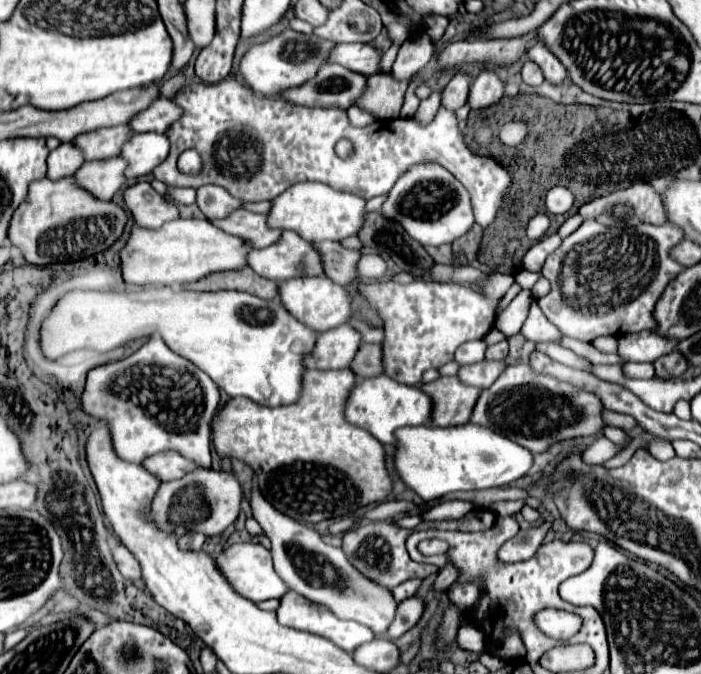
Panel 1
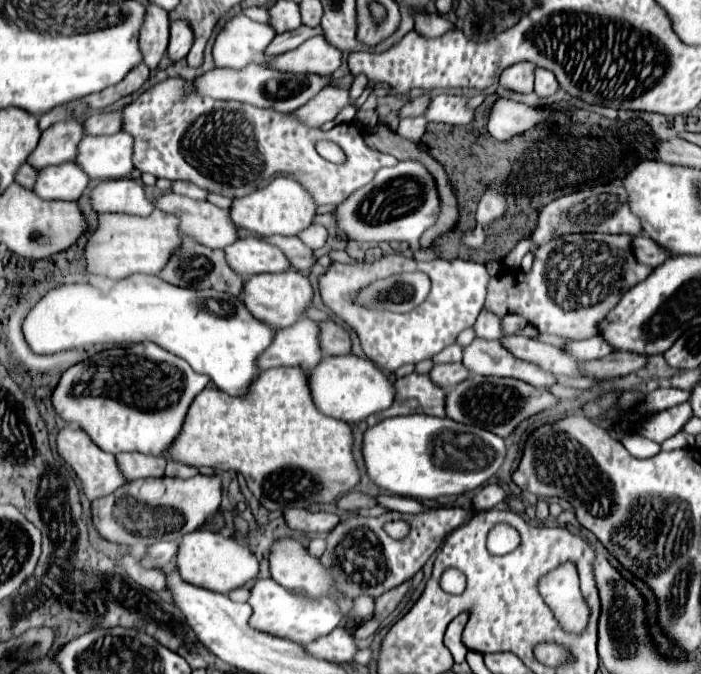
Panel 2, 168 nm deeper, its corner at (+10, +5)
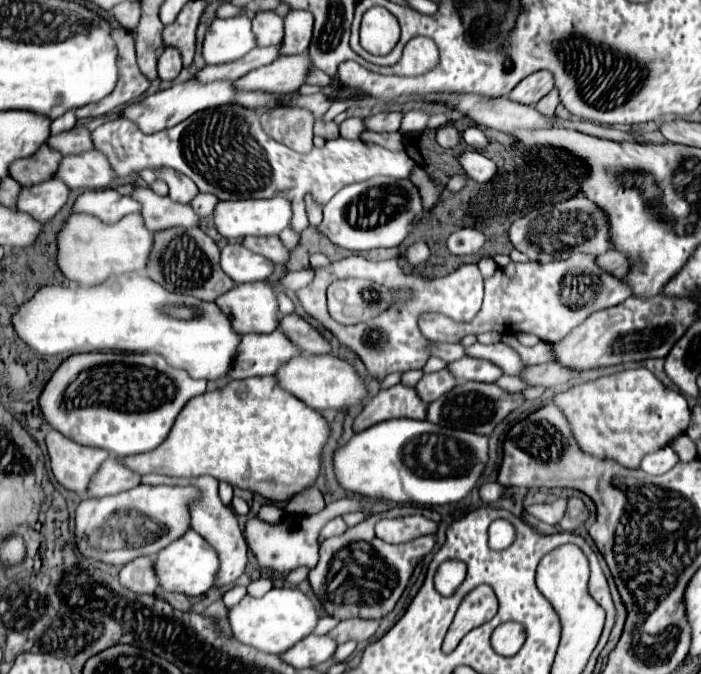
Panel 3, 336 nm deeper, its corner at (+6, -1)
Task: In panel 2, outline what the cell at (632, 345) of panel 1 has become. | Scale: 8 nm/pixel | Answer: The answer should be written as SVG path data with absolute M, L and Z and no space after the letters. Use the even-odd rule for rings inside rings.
M595 335L591 339L585 339L585 341L573 341L565 347L565 351L573 353L575 357L583 359L583 361L595 361L595 359L603 359L607 357L609 353L617 351L613 349L613 345L609 345L601 335Z

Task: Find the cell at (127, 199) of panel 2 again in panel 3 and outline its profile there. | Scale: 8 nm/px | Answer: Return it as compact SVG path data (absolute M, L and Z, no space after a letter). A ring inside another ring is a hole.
M89 189L77 197L71 211L93 215L103 223L115 223L129 213L139 213L139 209L141 205L133 197L121 195L115 189Z

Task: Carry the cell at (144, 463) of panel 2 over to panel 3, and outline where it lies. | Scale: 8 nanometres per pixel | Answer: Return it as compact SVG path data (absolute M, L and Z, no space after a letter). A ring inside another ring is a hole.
M109 457L99 469L97 475L93 475L93 483L89 483L87 497L105 497L113 493L127 491L131 487L139 485L139 475L127 469L117 457Z

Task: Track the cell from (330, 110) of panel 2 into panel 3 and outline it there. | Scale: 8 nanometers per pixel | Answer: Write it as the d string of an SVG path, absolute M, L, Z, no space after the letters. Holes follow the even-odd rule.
M275 109L261 113L261 127L269 137L297 153L313 149L313 113L307 109Z

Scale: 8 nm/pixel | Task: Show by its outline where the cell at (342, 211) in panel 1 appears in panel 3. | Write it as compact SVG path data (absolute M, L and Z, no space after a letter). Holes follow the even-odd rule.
M283 197L273 199L241 199L241 201L219 201L213 211L213 223L221 237L243 239L247 235L279 235L291 221L291 203Z

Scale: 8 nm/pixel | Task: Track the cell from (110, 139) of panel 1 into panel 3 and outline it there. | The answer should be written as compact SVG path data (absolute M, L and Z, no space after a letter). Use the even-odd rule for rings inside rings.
M43 145L35 155L13 161L13 167L9 167L9 175L17 179L21 187L37 185L55 175L61 157L63 157L61 153L53 151L49 145Z

